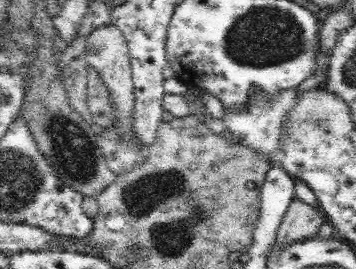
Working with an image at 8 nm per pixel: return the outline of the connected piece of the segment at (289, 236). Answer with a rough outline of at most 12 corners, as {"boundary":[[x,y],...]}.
{"boundary":[[295,197],[276,232],[277,248],[315,238],[319,210]]}

